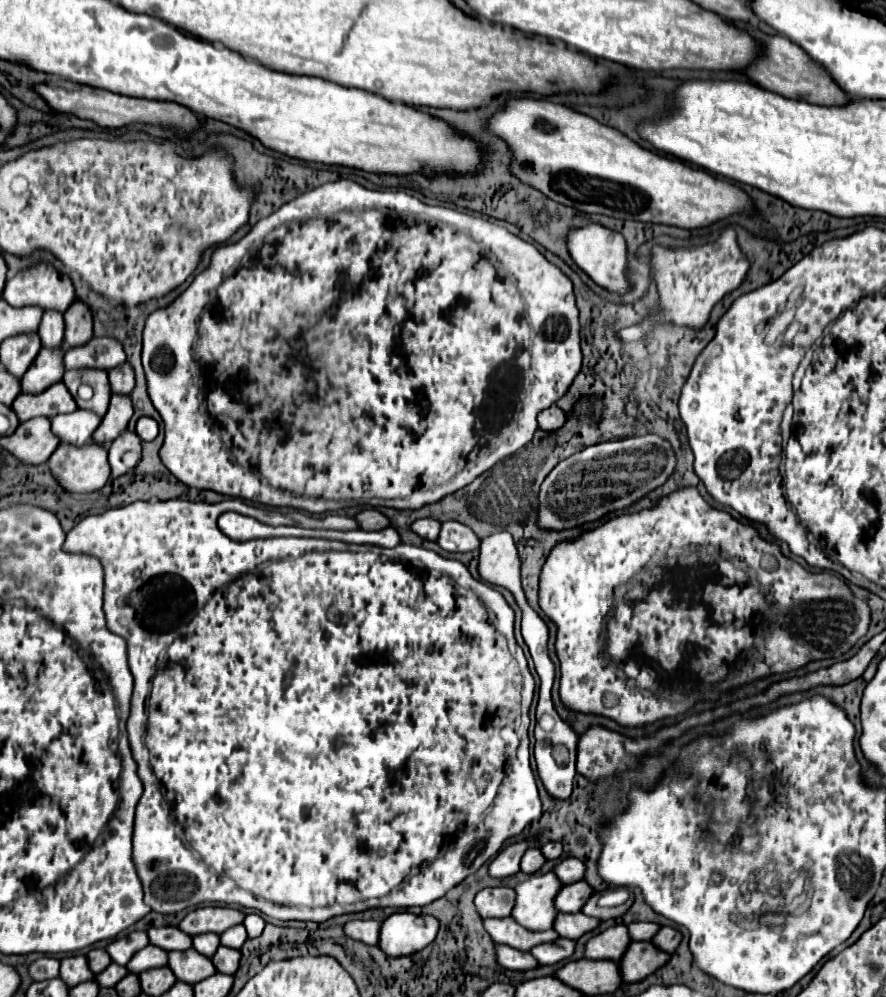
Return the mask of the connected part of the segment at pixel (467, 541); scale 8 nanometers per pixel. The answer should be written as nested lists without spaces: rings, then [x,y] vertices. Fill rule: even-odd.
[[[444,522],[438,544],[448,552],[472,552],[480,548],[480,538],[460,522]]]

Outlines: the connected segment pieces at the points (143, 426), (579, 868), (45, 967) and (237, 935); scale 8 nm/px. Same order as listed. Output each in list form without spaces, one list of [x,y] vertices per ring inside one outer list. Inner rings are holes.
[[[140,418],[138,424],[136,424],[136,434],[142,438],[142,440],[154,440],[158,436],[158,424],[156,420],[152,418]]]
[[[566,858],[566,860],[562,860],[562,862],[554,868],[554,872],[556,872],[556,876],[560,878],[562,884],[574,884],[574,882],[578,882],[578,880],[584,878],[586,868],[584,868],[584,864],[582,864],[580,860],[576,860],[576,858]]]
[[[38,958],[36,962],[30,964],[30,976],[34,980],[50,980],[50,978],[56,978],[58,976],[58,970],[60,970],[60,962],[56,958]]]
[[[242,924],[234,926],[232,930],[226,930],[222,936],[220,936],[220,942],[228,948],[242,948],[242,944],[248,940],[246,936],[246,928]]]

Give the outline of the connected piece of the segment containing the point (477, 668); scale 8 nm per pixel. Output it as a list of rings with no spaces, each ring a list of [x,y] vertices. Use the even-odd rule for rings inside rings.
[[[236,498],[220,504],[186,500],[134,502],[80,520],[80,524],[68,532],[64,542],[64,552],[88,554],[100,560],[104,568],[106,628],[126,640],[128,668],[134,676],[128,740],[132,756],[138,764],[138,776],[144,784],[144,794],[136,806],[132,862],[144,886],[144,902],[160,914],[180,912],[202,902],[222,902],[256,908],[276,920],[326,922],[328,918],[362,912],[368,908],[426,906],[442,898],[450,888],[460,884],[486,860],[496,856],[508,838],[518,836],[542,814],[537,784],[530,768],[530,741],[526,733],[536,684],[524,652],[514,636],[514,610],[496,588],[474,579],[464,564],[408,544],[388,549],[316,538],[264,538],[252,542],[234,542],[222,534],[216,524],[218,516],[228,510],[228,502],[236,502]],[[164,651],[168,660],[162,662],[157,670],[158,654]],[[149,688],[152,690],[148,700],[146,732],[144,704]],[[202,790],[206,790],[204,808],[200,802]],[[163,796],[166,806],[176,804],[176,800],[188,800],[188,796],[196,800],[196,816],[192,826],[184,826],[186,808],[168,806],[167,810],[165,804],[161,804]],[[180,824],[184,828],[184,836],[188,836],[190,848],[186,848],[186,844],[180,840]]]

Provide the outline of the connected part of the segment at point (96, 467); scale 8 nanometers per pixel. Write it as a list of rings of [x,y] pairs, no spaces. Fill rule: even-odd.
[[[62,442],[50,456],[48,466],[68,492],[84,494],[100,490],[110,478],[108,450],[96,442],[84,446]]]

